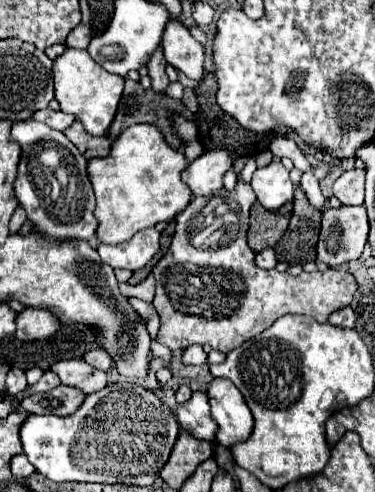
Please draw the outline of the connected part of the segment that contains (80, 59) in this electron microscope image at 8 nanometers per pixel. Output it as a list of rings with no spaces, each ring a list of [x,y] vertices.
[[[65,48],[65,52],[53,60],[53,78],[55,100],[61,104],[61,110],[75,114],[89,134],[107,136],[107,128],[113,122],[113,114],[117,112],[117,104],[123,94],[123,78],[109,74],[105,68],[93,62],[87,50],[77,48]]]

